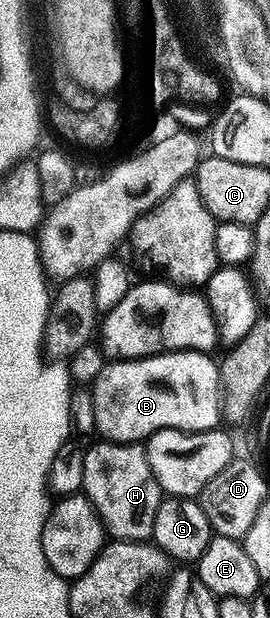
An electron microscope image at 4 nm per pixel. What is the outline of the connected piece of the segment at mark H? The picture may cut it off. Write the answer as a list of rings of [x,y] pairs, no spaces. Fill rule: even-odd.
[[[97,440],[98,442],[94,443],[92,447],[85,449],[84,453],[84,464],[85,464],[85,472],[84,472],[84,483],[82,487],[82,493],[85,498],[88,499],[89,502],[92,503],[92,507],[96,509],[96,515],[100,518],[100,523],[104,526],[105,531],[113,539],[123,540],[125,542],[147,542],[151,539],[152,533],[154,532],[154,516],[158,513],[158,504],[162,500],[162,491],[160,485],[158,484],[158,480],[154,476],[154,472],[150,468],[150,464],[148,463],[148,456],[145,450],[145,447],[140,444],[133,443],[118,443],[118,442],[109,442],[105,440]]]

